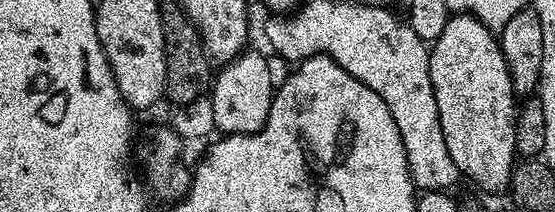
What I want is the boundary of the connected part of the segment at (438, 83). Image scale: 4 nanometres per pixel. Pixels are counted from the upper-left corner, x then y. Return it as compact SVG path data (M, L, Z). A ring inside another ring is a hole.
M451 16L444 31L440 31L440 35L432 42L430 78L436 95L440 127L444 131L444 143L448 143L448 155L452 155L452 163L456 163L459 174L463 178L471 177L480 188L487 189L490 193L498 193L501 189L503 192L509 186L516 164L516 94L508 75L508 67L504 63L499 38L472 16Z

